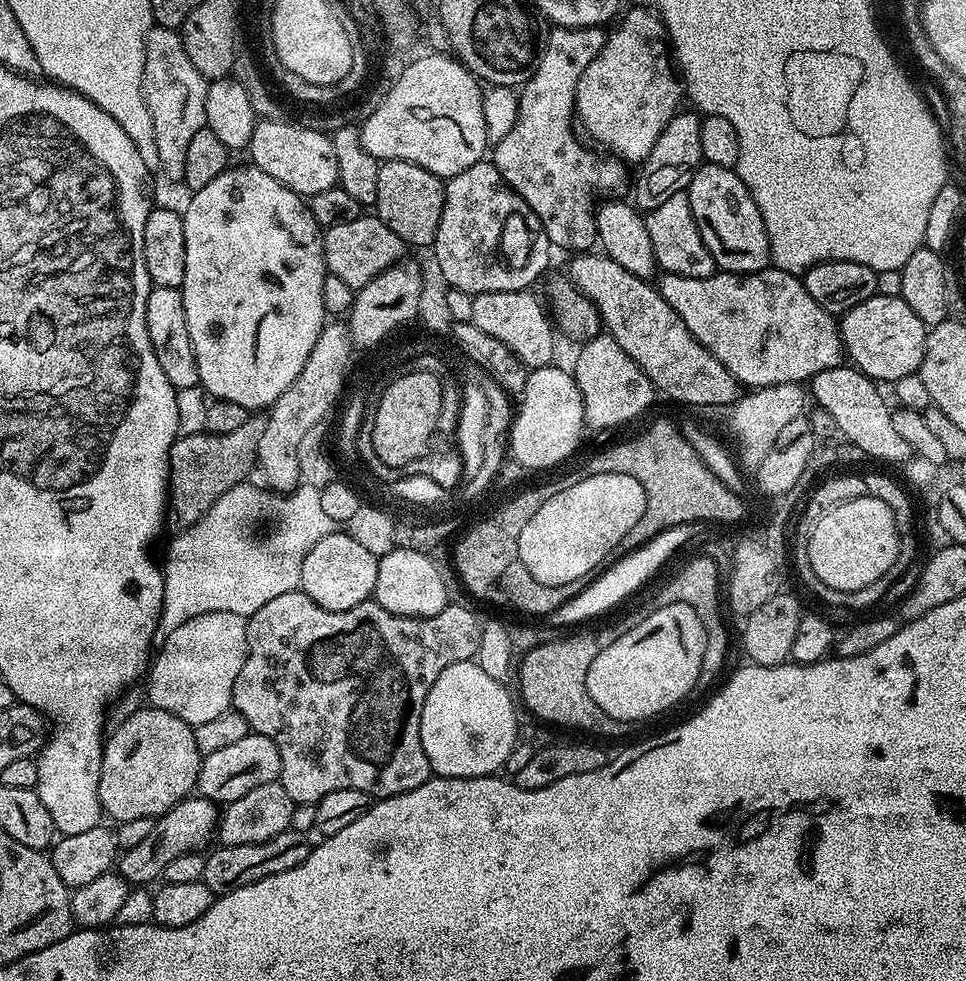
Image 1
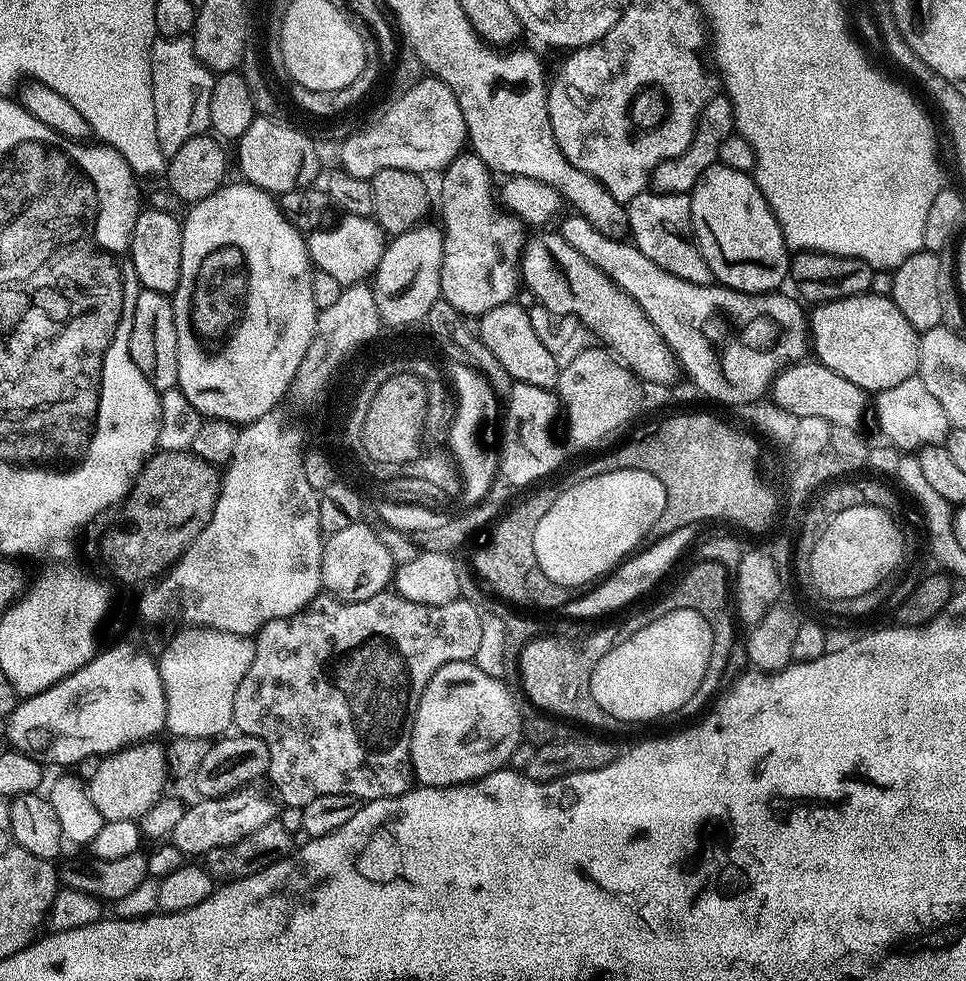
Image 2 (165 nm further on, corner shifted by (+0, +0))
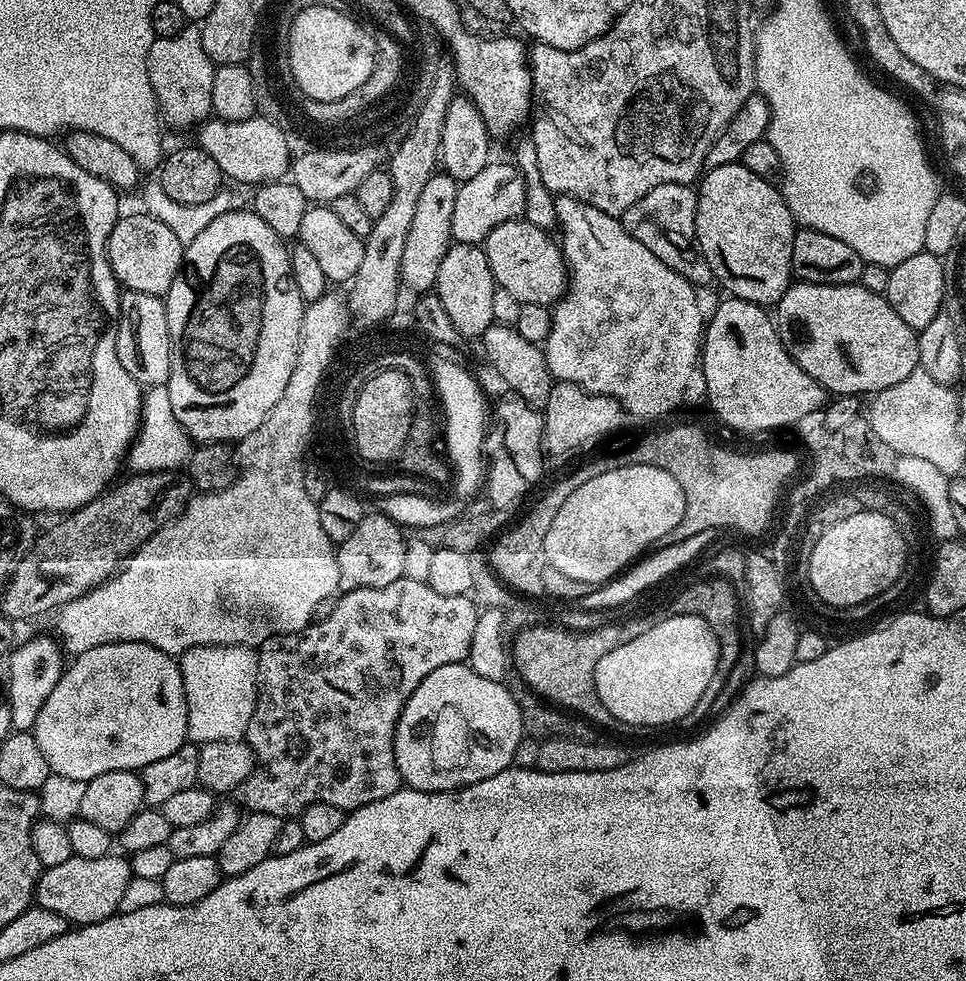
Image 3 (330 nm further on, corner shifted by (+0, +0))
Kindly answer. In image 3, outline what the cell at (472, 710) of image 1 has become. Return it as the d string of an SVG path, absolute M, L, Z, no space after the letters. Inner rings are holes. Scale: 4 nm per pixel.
M467 663L447 664L434 674L430 674L424 681L416 687L414 694L406 702L406 706L400 715L400 721L396 727L396 737L394 738L394 758L400 771L400 779L407 787L416 788L420 792L455 792L462 788L467 788L469 784L477 784L486 778L494 778L502 770L513 767L512 759L514 750L518 750L518 742L525 735L522 711L522 704L519 704L512 696L513 693L501 682L490 682L490 678L482 678L482 674L474 674L474 670L469 668Z

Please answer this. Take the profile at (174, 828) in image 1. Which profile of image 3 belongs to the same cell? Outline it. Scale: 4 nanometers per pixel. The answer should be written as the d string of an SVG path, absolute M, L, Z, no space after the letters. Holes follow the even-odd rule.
M109 854L102 858L73 856L59 866L41 871L36 880L35 903L41 908L62 914L69 925L97 924L120 912L122 894L132 881L131 863L123 855Z

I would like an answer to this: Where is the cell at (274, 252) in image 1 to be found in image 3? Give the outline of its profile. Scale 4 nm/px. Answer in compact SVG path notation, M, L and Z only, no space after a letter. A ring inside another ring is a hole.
M251 210L231 211L222 213L220 217L214 218L212 222L193 241L186 244L184 250L184 265L180 267L180 273L174 278L168 295L164 300L166 306L166 318L170 326L170 378L167 382L170 394L170 410L174 410L174 418L184 427L184 431L192 437L193 441L200 444L228 444L245 440L274 410L278 398L282 398L282 390L286 390L286 382L290 382L290 374L294 374L296 359L300 353L300 335L304 325L304 309L306 302L302 294L298 294L298 286L292 280L292 258L287 243L258 214Z

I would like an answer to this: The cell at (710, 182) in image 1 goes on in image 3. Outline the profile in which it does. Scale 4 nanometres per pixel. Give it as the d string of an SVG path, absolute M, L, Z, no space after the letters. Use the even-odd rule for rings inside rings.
M742 163L727 164L707 169L699 177L696 192L696 237L706 262L710 262L715 283L725 288L737 300L761 306L775 306L793 283L792 251L796 219L784 201L784 193L771 180L758 178Z

